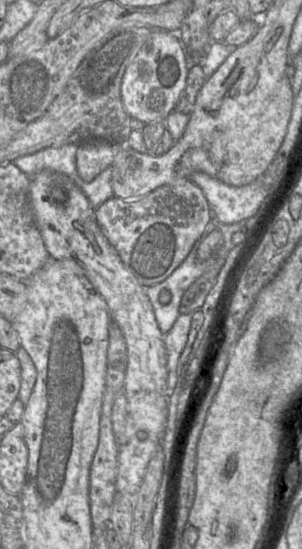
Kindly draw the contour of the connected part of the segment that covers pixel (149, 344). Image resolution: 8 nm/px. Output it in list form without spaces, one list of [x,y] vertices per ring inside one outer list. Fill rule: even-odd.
[[[43,170],[30,177],[29,201],[36,225],[42,236],[50,258],[60,261],[74,261],[105,301],[112,321],[120,328],[127,345],[127,368],[123,392],[128,406],[127,442],[119,445],[118,475],[116,490],[124,495],[135,496],[140,489],[149,461],[158,449],[168,417],[168,368],[165,340],[156,322],[153,307],[143,286],[137,281],[121,261],[118,253],[102,233],[95,209],[81,189],[66,175]]]

